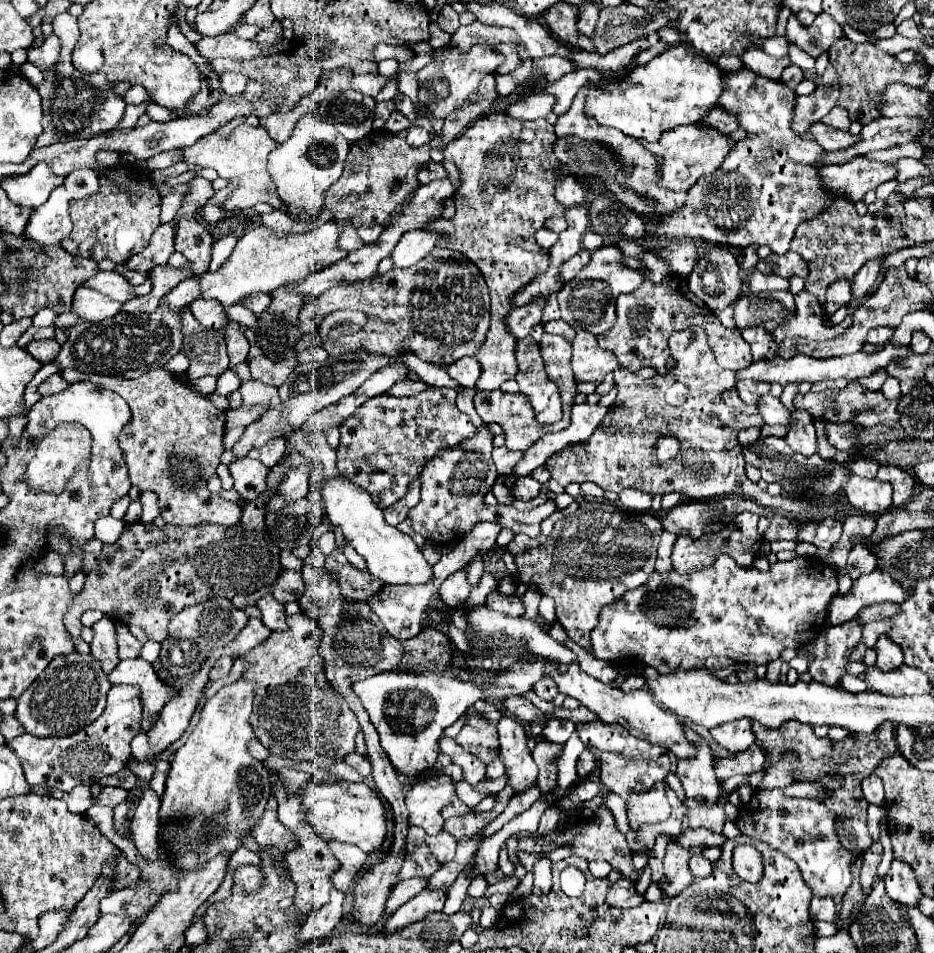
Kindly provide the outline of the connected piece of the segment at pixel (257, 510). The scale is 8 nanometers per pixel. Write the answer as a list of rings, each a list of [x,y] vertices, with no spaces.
[[[285,463],[271,469],[267,491],[247,503],[237,527],[165,525],[159,529],[153,523],[127,523],[113,545],[103,545],[97,569],[85,575],[83,589],[73,595],[71,609],[63,617],[67,631],[79,637],[81,615],[87,609],[99,609],[117,623],[141,627],[151,641],[161,643],[167,637],[171,617],[185,607],[213,597],[249,595],[273,583],[279,577],[281,563],[279,547],[265,531],[265,501],[273,495],[273,487],[281,483],[285,471]]]

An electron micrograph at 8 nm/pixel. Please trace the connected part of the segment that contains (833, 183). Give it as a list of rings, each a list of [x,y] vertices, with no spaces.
[[[863,155],[853,157],[843,165],[827,165],[821,169],[821,177],[829,189],[843,193],[855,201],[861,201],[863,195],[877,185],[895,179],[897,163],[883,163],[867,159]]]

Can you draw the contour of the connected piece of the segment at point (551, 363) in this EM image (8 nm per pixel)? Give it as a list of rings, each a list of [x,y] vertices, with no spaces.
[[[545,333],[543,339],[539,341],[541,355],[545,361],[545,371],[551,381],[555,381],[561,389],[561,401],[563,408],[563,419],[555,425],[551,425],[553,433],[563,431],[571,423],[571,409],[574,405],[574,397],[577,382],[575,375],[571,373],[571,343],[559,335],[549,335]]]

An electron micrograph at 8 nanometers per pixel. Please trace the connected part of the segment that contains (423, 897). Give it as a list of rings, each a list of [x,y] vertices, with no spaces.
[[[423,889],[419,895],[409,899],[405,905],[397,909],[397,915],[391,915],[389,921],[381,931],[385,933],[395,933],[397,929],[423,919],[431,911],[441,911],[443,903],[447,899],[447,889]]]

